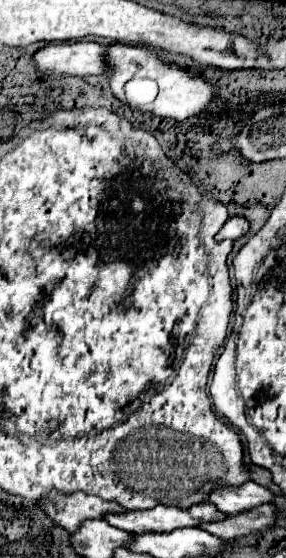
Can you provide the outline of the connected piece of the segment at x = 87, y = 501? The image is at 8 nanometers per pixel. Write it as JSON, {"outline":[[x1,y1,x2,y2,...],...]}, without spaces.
{"outline":[[50,492,48,502,40,502,40,506,56,524,66,528,68,532,78,530,84,520,106,516,106,512,126,512,126,508,122,508,118,502,106,502,84,492,74,492,70,496]]}

